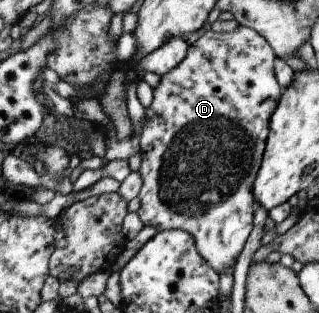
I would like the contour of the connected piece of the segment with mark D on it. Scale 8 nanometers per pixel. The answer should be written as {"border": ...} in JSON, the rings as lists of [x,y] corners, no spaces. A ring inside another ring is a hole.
{"border":[[[238,26],[227,33],[214,33],[206,31],[202,37],[198,37],[192,45],[186,49],[185,57],[168,73],[164,73],[158,81],[158,85],[152,91],[152,102],[145,109],[143,126],[140,131],[140,175],[141,187],[138,193],[140,208],[137,215],[143,226],[151,226],[156,233],[160,231],[180,230],[188,233],[194,241],[196,252],[216,271],[223,272],[224,269],[234,268],[236,257],[240,255],[244,243],[253,227],[254,201],[252,199],[252,181],[258,172],[258,165],[262,158],[265,142],[268,136],[269,119],[276,109],[282,89],[279,87],[274,74],[275,55],[268,43],[248,27]]]}

